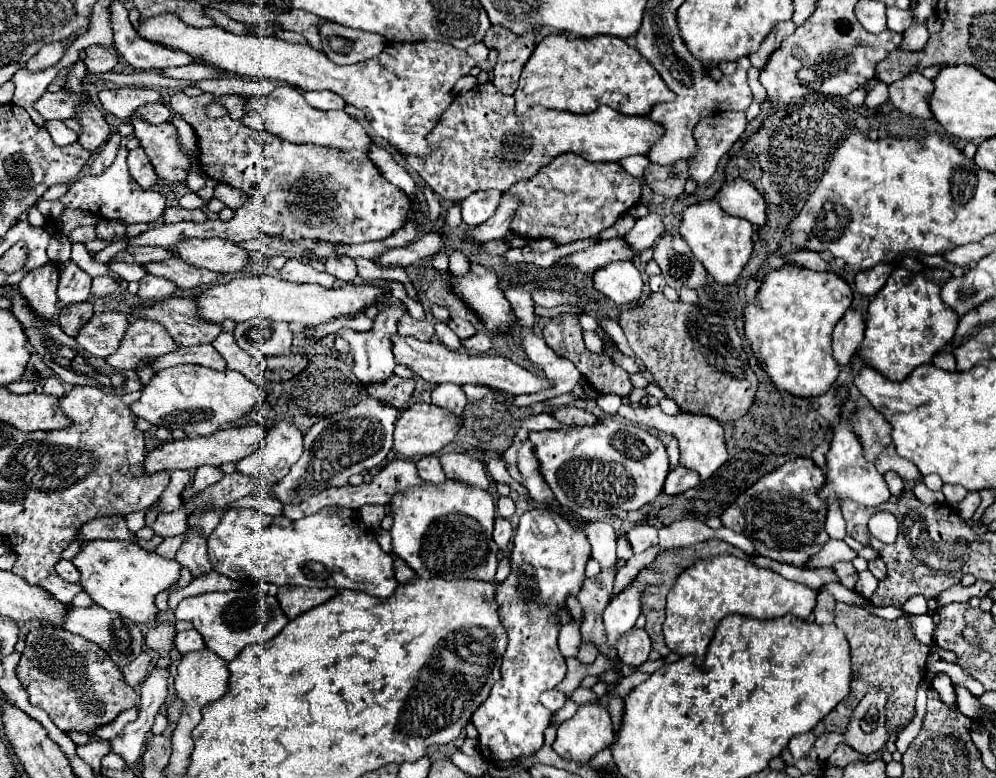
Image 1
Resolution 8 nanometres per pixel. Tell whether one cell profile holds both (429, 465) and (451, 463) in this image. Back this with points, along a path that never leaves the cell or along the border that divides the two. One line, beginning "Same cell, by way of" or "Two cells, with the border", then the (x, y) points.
Two cells, with the border (439, 456), (442, 472), (444, 472), (445, 477), (447, 479)

